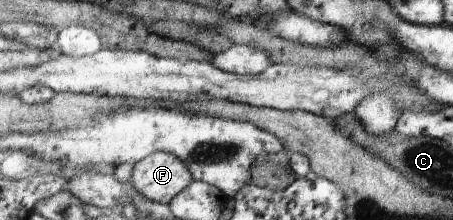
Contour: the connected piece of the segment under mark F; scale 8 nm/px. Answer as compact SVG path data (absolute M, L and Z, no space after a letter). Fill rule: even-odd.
M159 151L136 164L131 180L142 196L171 204L192 185L194 176L182 158L172 152Z

